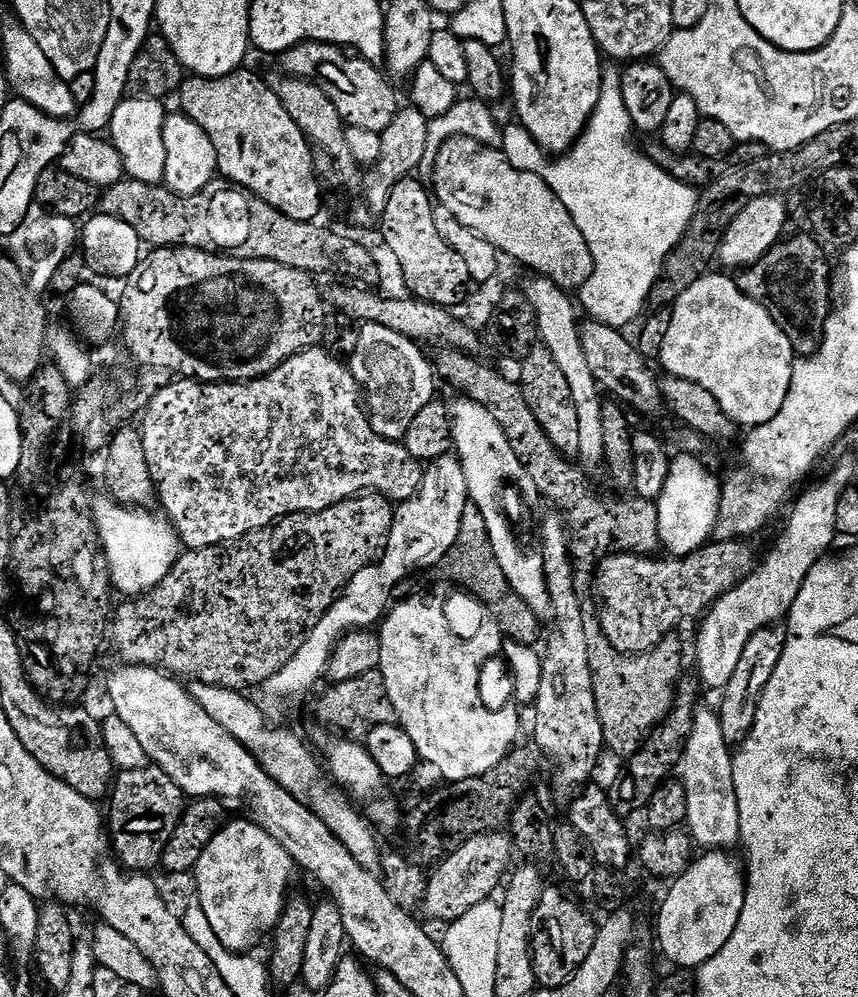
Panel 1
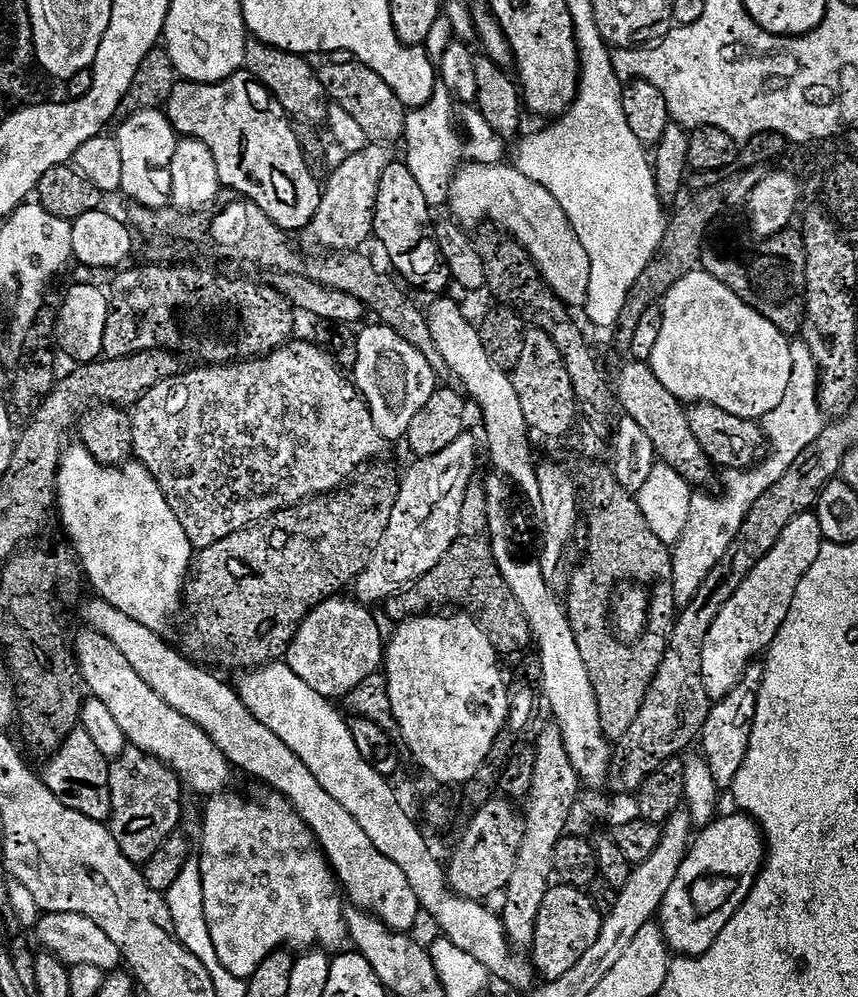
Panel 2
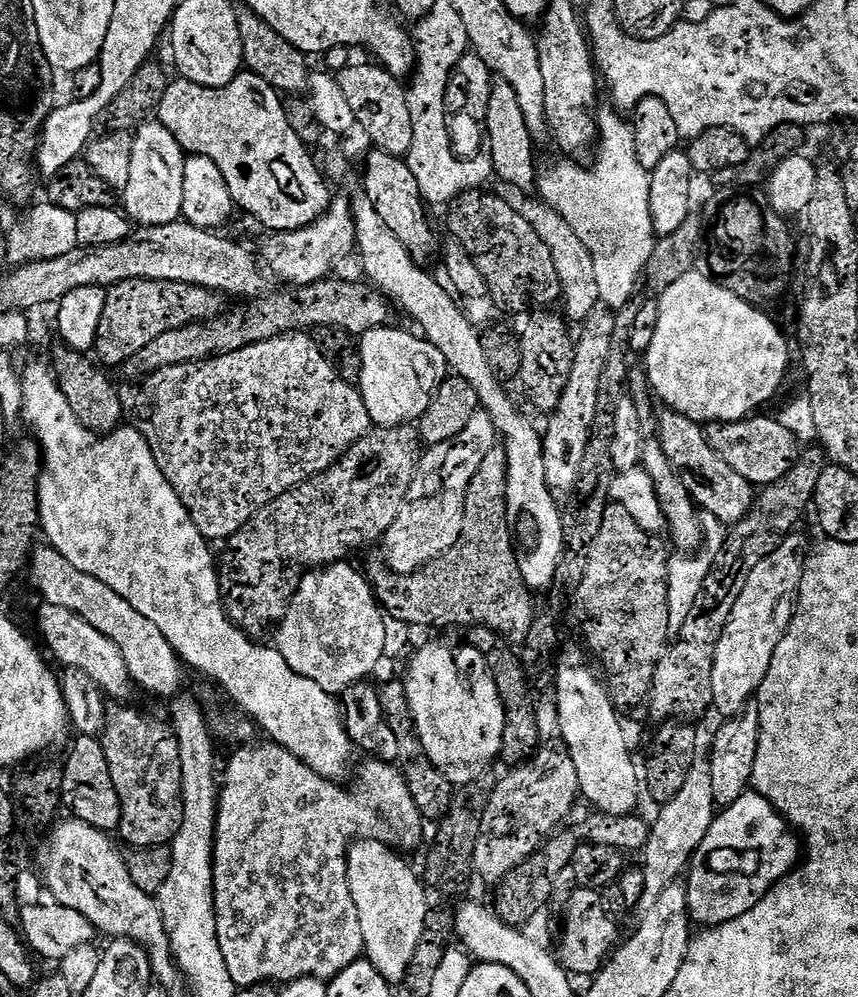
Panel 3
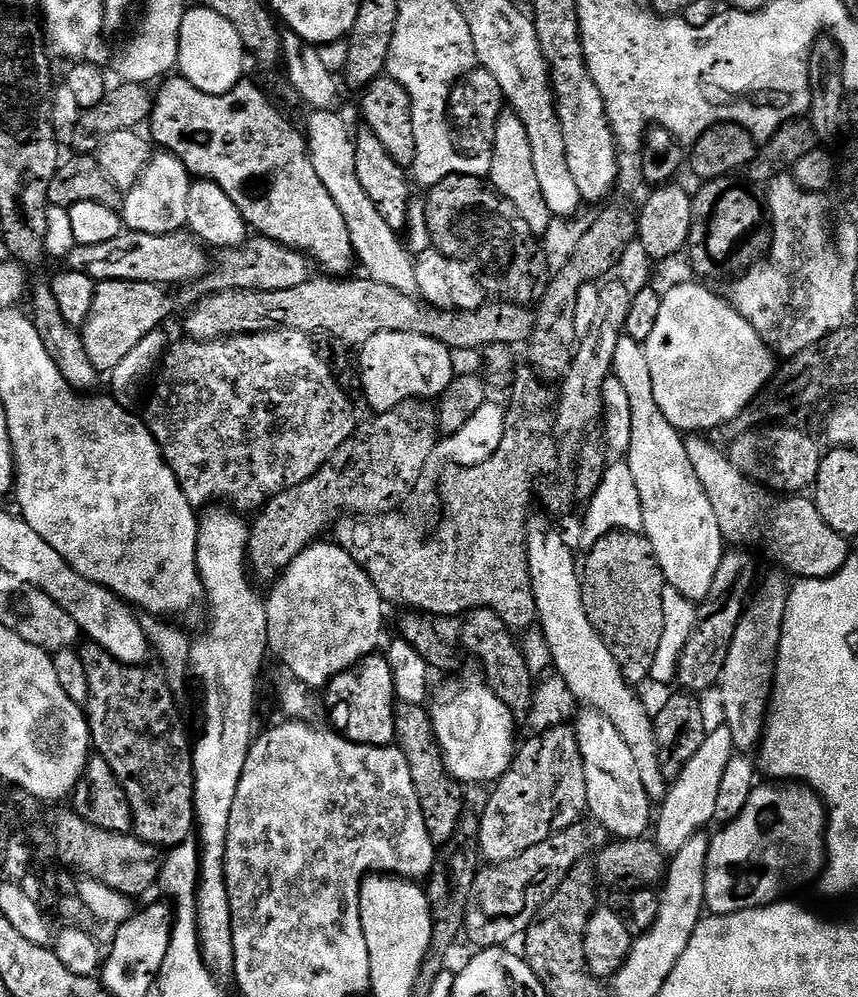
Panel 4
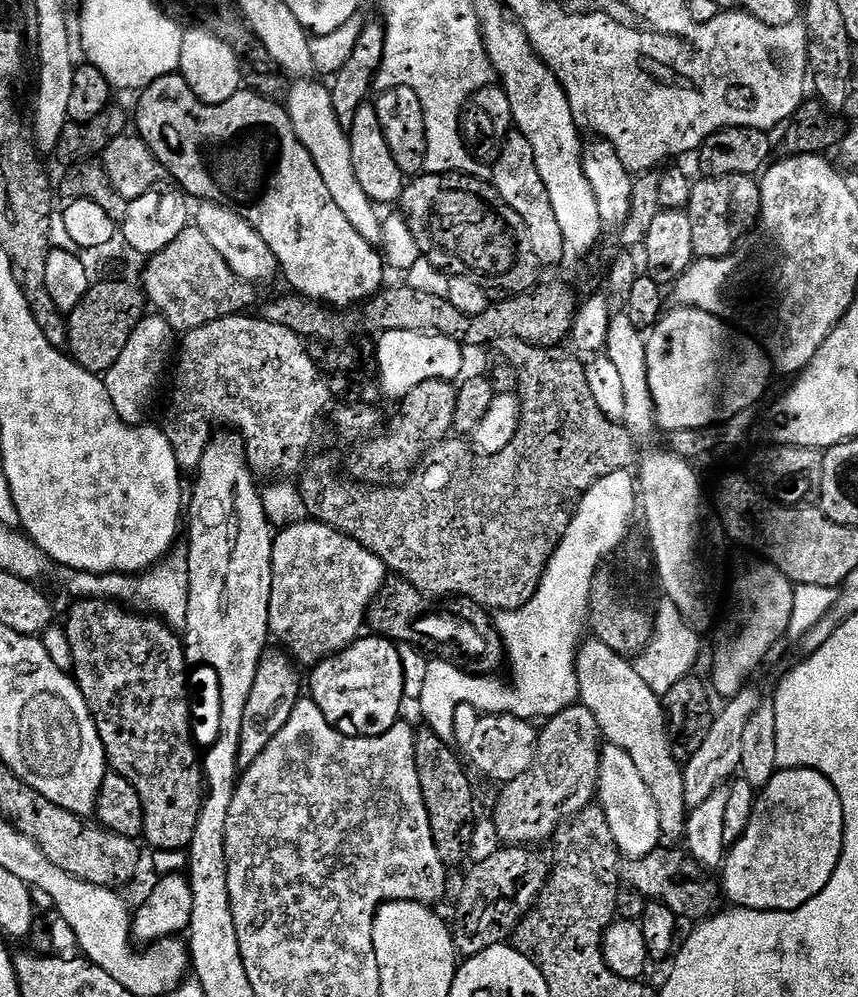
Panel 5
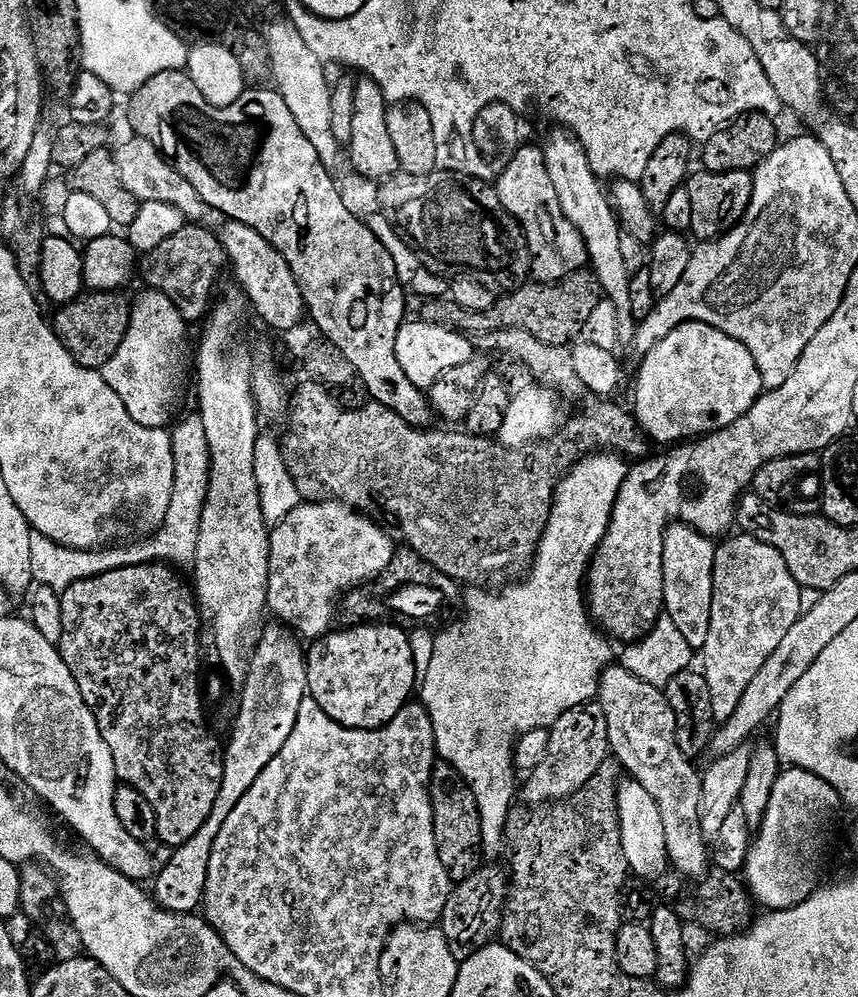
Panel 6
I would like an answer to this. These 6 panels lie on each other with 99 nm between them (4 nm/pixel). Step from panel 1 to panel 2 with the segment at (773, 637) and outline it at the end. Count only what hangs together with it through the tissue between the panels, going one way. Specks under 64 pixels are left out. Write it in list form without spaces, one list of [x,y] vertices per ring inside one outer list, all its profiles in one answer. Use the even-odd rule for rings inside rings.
[[[753,662],[744,671],[738,686],[722,700],[711,705],[709,717],[702,733],[704,742],[703,757],[708,761],[710,772],[720,790],[729,789],[740,772],[749,752],[750,736],[753,734],[753,722],[757,714],[758,694],[764,681],[764,664]]]

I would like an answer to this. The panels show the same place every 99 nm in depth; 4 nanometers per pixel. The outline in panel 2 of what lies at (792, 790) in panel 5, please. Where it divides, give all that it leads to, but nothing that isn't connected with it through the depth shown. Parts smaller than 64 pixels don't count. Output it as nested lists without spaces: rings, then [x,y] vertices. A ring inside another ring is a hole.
[[[747,814],[735,815],[721,815],[699,833],[678,870],[678,878],[674,878],[674,886],[666,890],[658,918],[669,949],[680,956],[700,956],[714,946],[718,934],[726,930],[726,922],[734,918],[751,894],[763,869],[766,837],[760,825]]]

